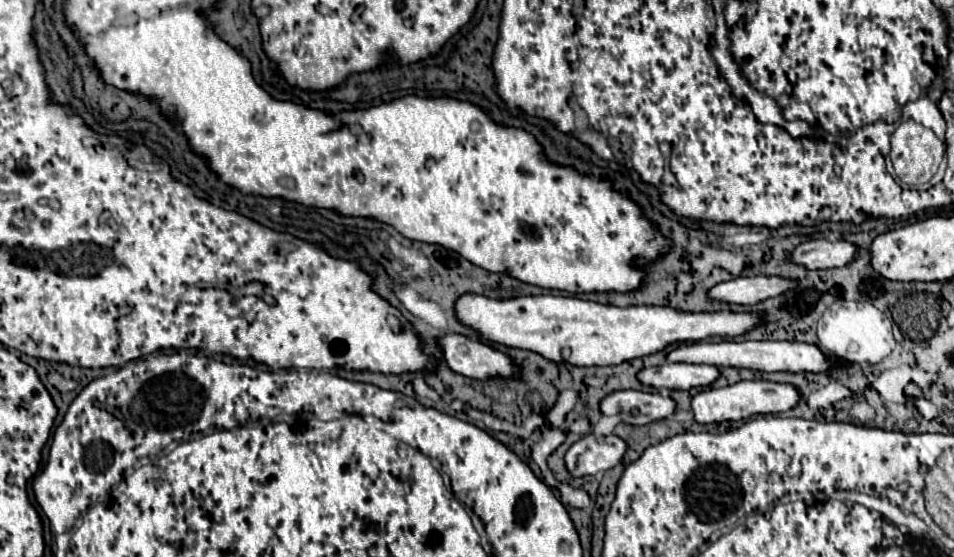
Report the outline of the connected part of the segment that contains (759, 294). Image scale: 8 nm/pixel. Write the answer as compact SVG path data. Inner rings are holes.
M752 276L752 278L734 278L728 282L720 282L708 290L708 298L712 302L754 306L768 298L774 298L790 288L796 288L796 280L786 280L778 276Z

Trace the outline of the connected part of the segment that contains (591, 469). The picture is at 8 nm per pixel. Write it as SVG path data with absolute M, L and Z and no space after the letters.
M586 434L578 442L574 442L566 452L566 468L574 478L594 476L598 472L614 468L622 460L626 448L626 442L614 434Z

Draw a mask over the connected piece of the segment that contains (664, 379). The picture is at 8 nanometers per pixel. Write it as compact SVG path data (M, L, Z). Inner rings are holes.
M662 364L656 368L642 368L636 378L654 388L668 388L668 390L690 390L696 386L708 386L718 378L716 366L706 364Z

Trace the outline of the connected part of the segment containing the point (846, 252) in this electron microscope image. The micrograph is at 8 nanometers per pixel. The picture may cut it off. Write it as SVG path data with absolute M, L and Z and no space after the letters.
M820 238L820 240L810 240L796 246L790 252L790 260L808 270L824 270L824 268L846 266L852 260L854 252L856 252L856 246L846 240L828 242Z

